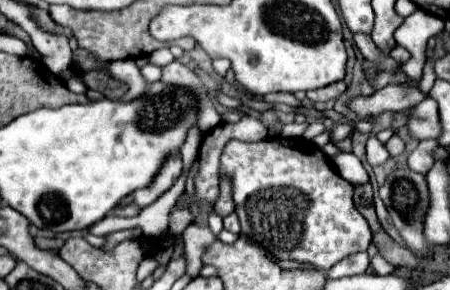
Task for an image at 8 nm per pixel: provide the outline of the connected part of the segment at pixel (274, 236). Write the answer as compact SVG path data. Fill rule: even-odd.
M233 139L223 149L221 175L231 175L233 179L233 201L241 221L241 235L277 261L311 263L327 271L343 257L365 251L371 243L369 223L353 205L353 185L335 171L333 163L329 165L325 153L309 141L265 139L259 143L243 143Z

